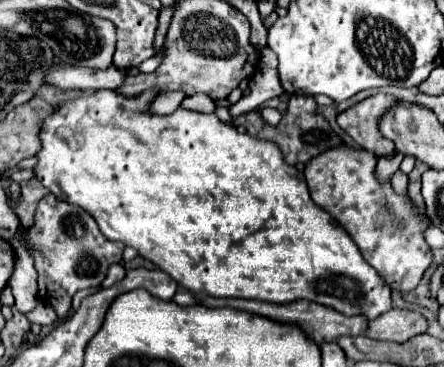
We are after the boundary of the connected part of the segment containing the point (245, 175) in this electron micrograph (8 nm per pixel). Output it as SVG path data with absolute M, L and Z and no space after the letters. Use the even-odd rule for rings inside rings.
M158 87L148 89L136 97L126 97L120 95L114 89L104 89L96 91L90 97L80 97L72 101L60 103L52 115L44 119L40 125L40 141L42 149L36 155L38 163L34 165L34 177L60 201L72 203L88 211L102 235L110 241L122 241L124 245L134 247L144 259L152 261L158 269L166 271L172 279L176 279L178 285L186 287L192 293L198 295L212 295L212 297L240 297L240 299L258 299L258 301L268 301L268 303L290 303L296 299L308 299L316 301L328 307L334 307L336 311L342 311L344 315L366 315L368 319L376 319L378 315L386 313L390 305L390 287L384 283L384 279L376 273L374 267L370 267L364 257L360 255L356 243L346 235L346 231L334 223L334 219L320 209L308 193L304 175L296 175L296 167L284 163L280 149L270 143L270 141L260 141L250 135L238 133L232 125L222 123L216 115L206 115L206 113L196 113L188 111L184 107L178 107L176 113L172 115L154 115L148 111L148 105L160 95Z

